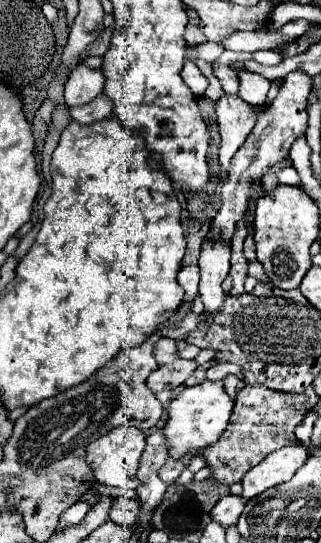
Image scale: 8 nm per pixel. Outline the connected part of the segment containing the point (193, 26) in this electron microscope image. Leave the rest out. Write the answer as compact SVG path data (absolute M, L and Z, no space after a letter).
M191 19L191 21L187 23L185 41L187 41L187 45L189 45L189 47L193 47L193 45L199 45L199 43L207 41L207 37L203 35L203 31L199 29L199 21L197 21L197 19Z

